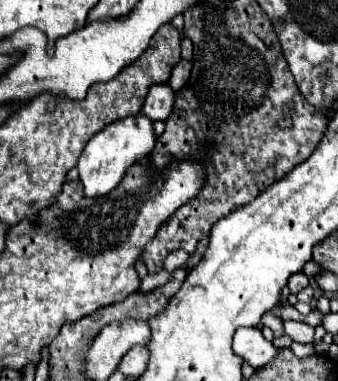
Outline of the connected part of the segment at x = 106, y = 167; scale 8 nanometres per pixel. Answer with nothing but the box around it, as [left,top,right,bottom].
[79,114,155,196]

